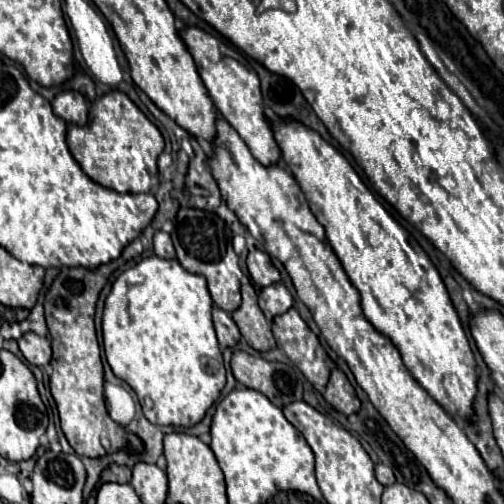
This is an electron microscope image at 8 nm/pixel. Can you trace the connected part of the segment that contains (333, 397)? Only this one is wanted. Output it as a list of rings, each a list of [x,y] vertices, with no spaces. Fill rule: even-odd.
[[[340,369],[332,371],[332,377],[328,381],[328,389],[324,393],[324,399],[340,413],[352,415],[360,409],[360,399],[354,393],[354,387],[346,379],[346,375]]]

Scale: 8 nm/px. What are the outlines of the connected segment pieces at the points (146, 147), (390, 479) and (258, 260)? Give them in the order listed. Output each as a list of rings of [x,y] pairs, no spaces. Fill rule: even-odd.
[[[110,91],[96,99],[84,127],[68,125],[66,143],[82,171],[108,189],[118,193],[146,193],[158,187],[156,159],[164,149],[164,137],[122,91]]]
[[[378,463],[376,465],[376,479],[382,483],[382,485],[392,485],[394,483],[394,473],[390,467],[386,467],[384,463]]]
[[[252,249],[252,251],[248,253],[246,265],[248,265],[248,273],[250,273],[252,281],[254,281],[258,287],[268,287],[268,285],[280,281],[280,273],[278,273],[278,269],[272,265],[272,259],[268,257],[268,253],[264,253],[264,251],[260,251],[260,249]]]

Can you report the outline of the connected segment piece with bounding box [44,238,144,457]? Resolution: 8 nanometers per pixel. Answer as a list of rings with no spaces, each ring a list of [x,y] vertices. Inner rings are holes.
[[[137,238],[124,248],[118,259],[96,269],[62,267],[44,297],[48,337],[52,343],[50,391],[58,407],[60,427],[72,449],[82,457],[104,457],[120,447],[136,447],[136,439],[132,439],[122,425],[110,419],[104,405],[104,369],[94,329],[94,309],[98,293],[110,273],[122,263],[139,257],[143,250],[141,240]]]

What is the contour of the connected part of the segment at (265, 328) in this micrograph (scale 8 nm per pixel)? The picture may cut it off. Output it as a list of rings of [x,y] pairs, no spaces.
[[[244,277],[242,281],[242,305],[232,313],[234,323],[238,325],[242,337],[246,339],[246,343],[256,349],[256,351],[268,351],[276,347],[274,335],[270,331],[270,325],[262,313],[262,309],[258,307],[258,295],[250,283],[248,277]]]

